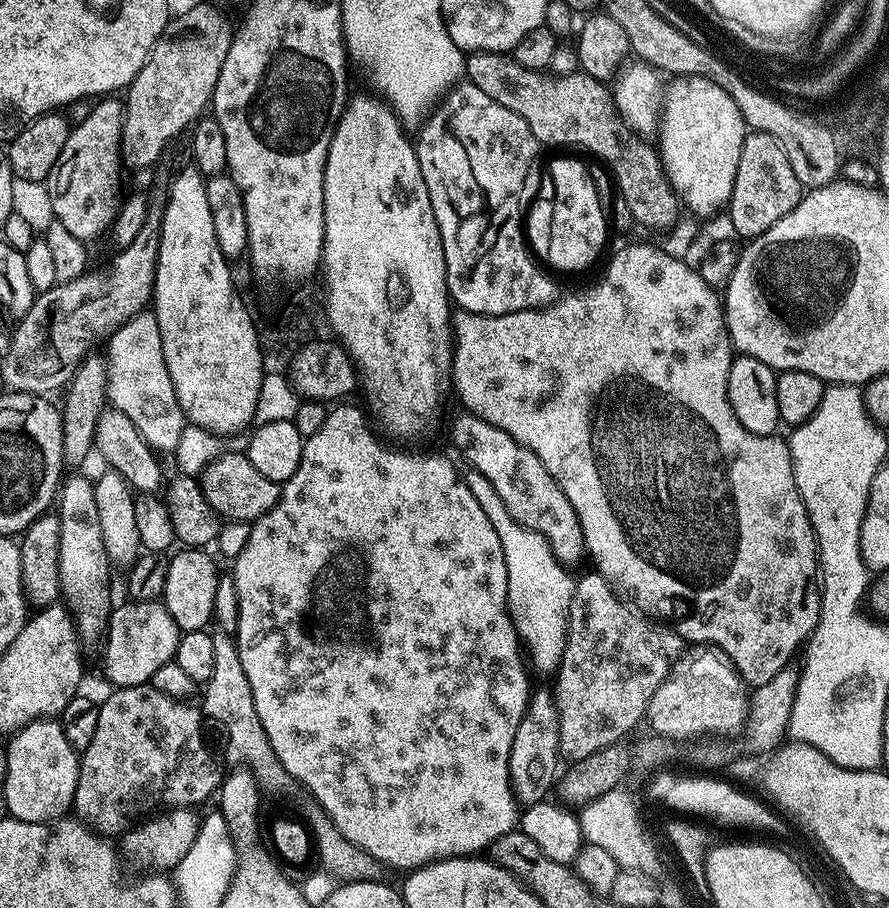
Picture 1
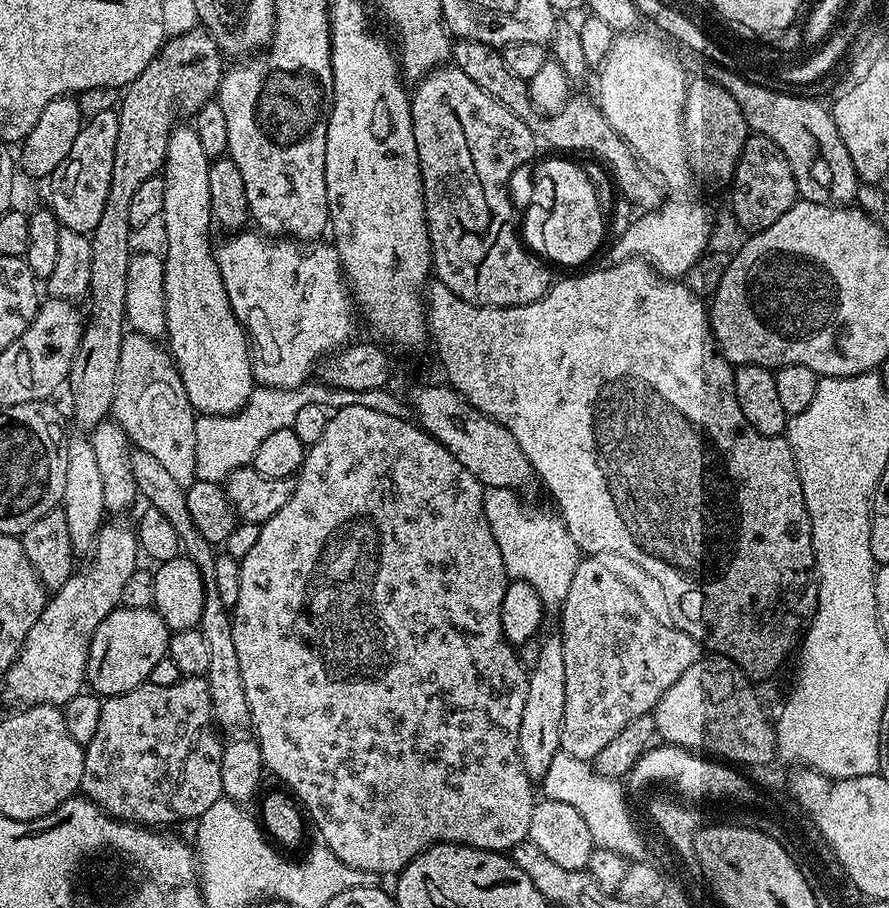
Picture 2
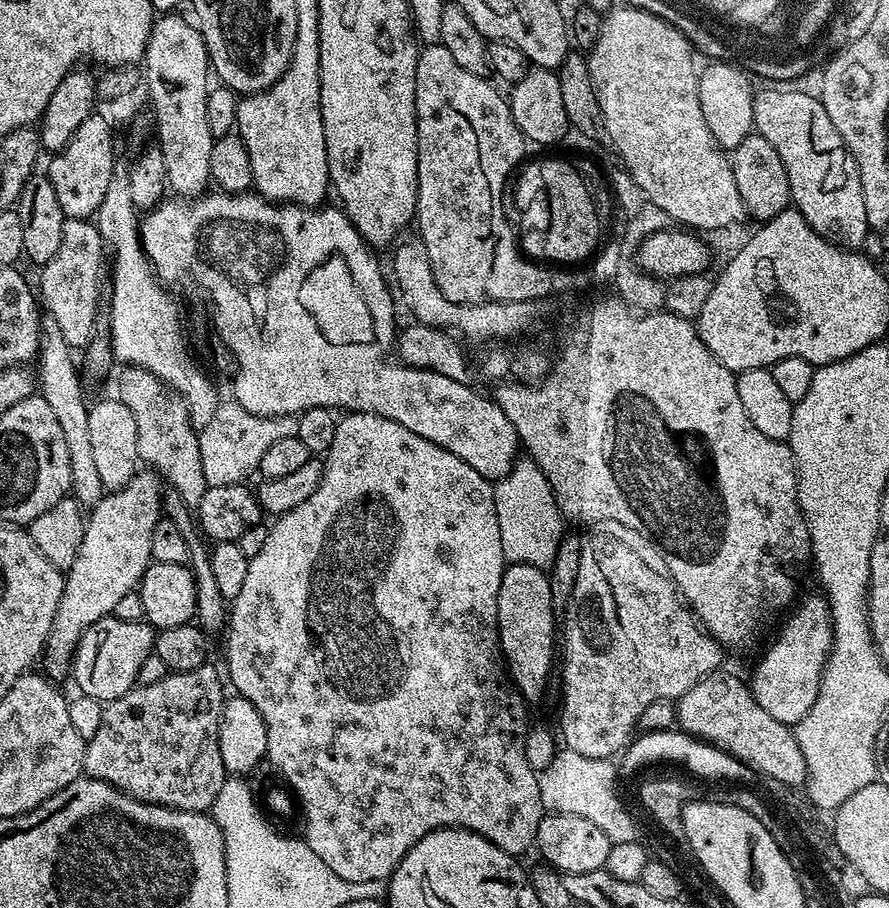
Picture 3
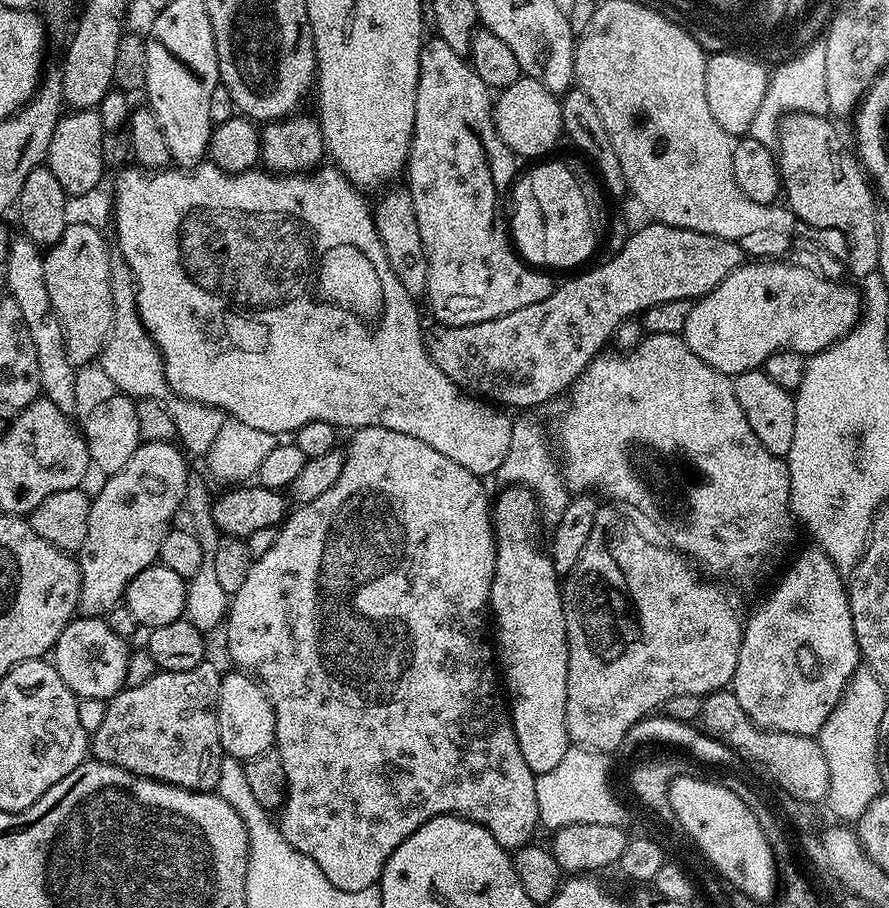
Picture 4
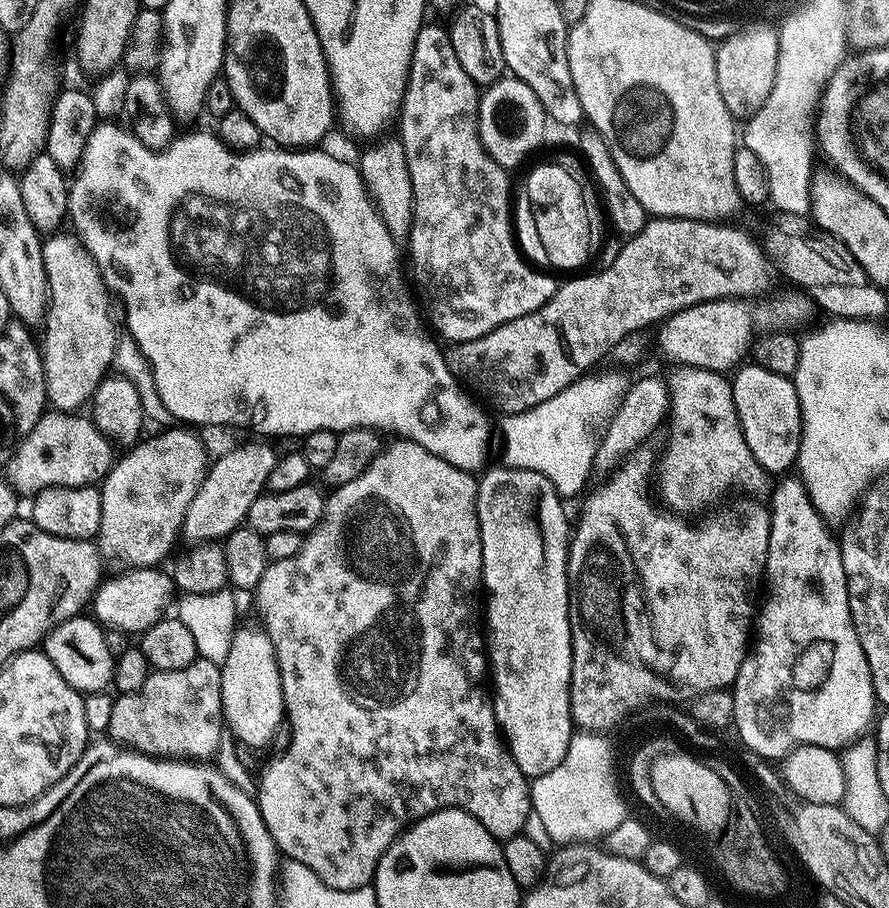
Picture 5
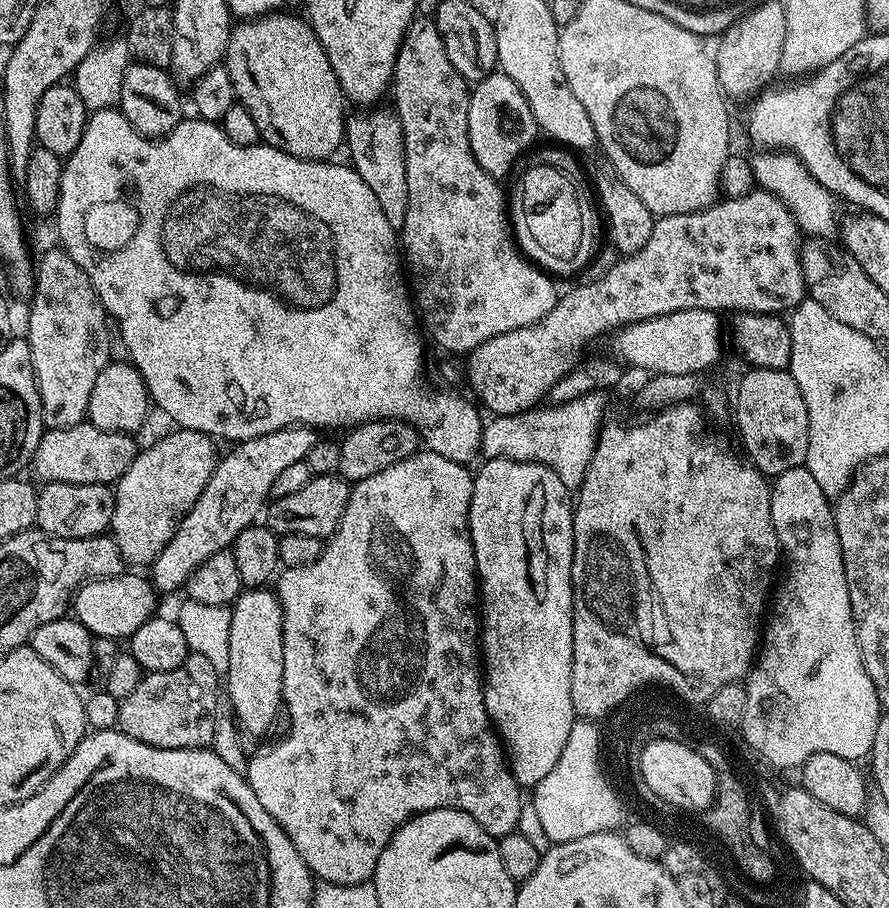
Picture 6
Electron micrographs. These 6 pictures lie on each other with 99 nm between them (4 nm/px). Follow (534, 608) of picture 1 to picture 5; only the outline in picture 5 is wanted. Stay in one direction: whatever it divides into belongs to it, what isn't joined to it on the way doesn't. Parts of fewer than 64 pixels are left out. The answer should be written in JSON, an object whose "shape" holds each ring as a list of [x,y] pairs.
{"shape":[[[597,371],[595,374],[579,376],[573,384],[566,386],[566,390],[558,390],[558,394],[554,394],[554,398],[546,398],[546,402],[538,402],[538,406],[534,406],[530,410],[505,415],[504,421],[498,424],[499,431],[500,428],[504,431],[503,463],[509,468],[534,470],[538,474],[542,474],[542,478],[550,478],[554,490],[561,498],[576,496],[584,487],[588,488],[598,443],[595,437],[592,438],[592,428],[588,424],[594,423],[599,416],[607,417],[613,413],[630,385],[627,371],[612,371],[614,372]]]}

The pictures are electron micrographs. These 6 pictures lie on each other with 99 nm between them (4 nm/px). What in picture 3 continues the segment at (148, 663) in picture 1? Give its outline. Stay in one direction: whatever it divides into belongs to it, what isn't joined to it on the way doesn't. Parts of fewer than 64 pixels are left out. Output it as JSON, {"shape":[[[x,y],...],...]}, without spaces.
{"shape":[[[107,616],[94,626],[90,626],[90,630],[86,630],[86,634],[82,634],[76,647],[76,655],[72,658],[71,679],[76,679],[76,684],[80,687],[77,689],[83,695],[105,702],[117,700],[122,698],[122,694],[126,694],[131,688],[137,687],[138,670],[142,670],[142,662],[146,662],[146,658],[153,655],[155,647],[156,632],[151,624],[144,620],[126,621],[117,616]]]}

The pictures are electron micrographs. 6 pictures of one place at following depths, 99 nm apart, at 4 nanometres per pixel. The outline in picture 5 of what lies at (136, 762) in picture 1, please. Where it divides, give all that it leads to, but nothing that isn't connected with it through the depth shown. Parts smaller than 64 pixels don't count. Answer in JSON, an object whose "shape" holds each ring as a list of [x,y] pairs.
{"shape":[[[197,658],[182,670],[149,671],[142,690],[115,697],[107,735],[143,756],[183,762],[211,761],[220,748],[220,739],[226,735],[220,665]]]}

